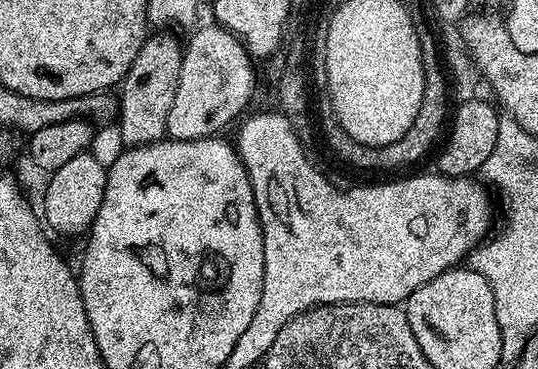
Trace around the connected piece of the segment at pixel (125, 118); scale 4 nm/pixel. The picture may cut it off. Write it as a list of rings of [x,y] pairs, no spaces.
[[[151,34],[141,46],[137,58],[133,58],[133,66],[129,66],[129,74],[125,74],[118,93],[119,136],[124,145],[138,146],[151,144],[154,140],[162,140],[167,136],[167,119],[169,110],[173,110],[173,98],[177,94],[177,78],[181,78],[181,62],[184,45],[170,40],[167,34]]]

